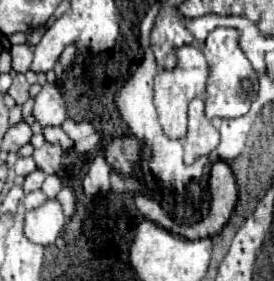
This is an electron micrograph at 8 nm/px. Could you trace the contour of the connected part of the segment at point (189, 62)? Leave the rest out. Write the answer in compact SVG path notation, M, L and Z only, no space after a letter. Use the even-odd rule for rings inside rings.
M183 45L175 49L177 63L175 69L161 69L157 65L157 77L155 77L155 107L159 113L159 123L169 139L181 139L187 133L187 105L193 97L201 95L207 85L209 77L209 65L205 61L205 55L199 47Z

